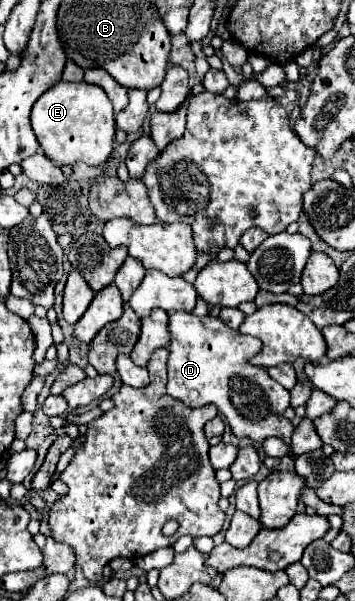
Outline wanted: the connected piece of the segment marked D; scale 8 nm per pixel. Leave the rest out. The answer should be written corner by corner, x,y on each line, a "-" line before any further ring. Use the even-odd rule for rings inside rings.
173,312
169,314
169,382
167,392
171,392
173,398
183,400
191,408
199,408
205,404
215,404
219,412
229,422
231,430
239,438
253,438
263,440
269,436
277,438
291,438
293,426
283,416
285,408
289,408
289,390
283,390
279,384
271,380
265,368
251,366
249,358
255,356
261,350
261,340
255,340
251,336
243,336
241,332
229,328
219,316
195,316
193,312

